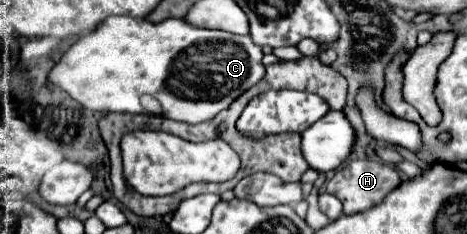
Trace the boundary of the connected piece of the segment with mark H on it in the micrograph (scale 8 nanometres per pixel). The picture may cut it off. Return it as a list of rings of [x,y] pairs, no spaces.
[[[355,159],[355,161],[349,161],[343,169],[339,169],[333,175],[333,179],[327,183],[327,191],[341,199],[345,215],[353,215],[353,213],[361,213],[365,209],[375,207],[377,203],[381,203],[385,199],[387,193],[397,189],[401,183],[403,183],[403,179],[401,179],[395,165],[369,161],[369,159],[365,159],[365,161]]]

